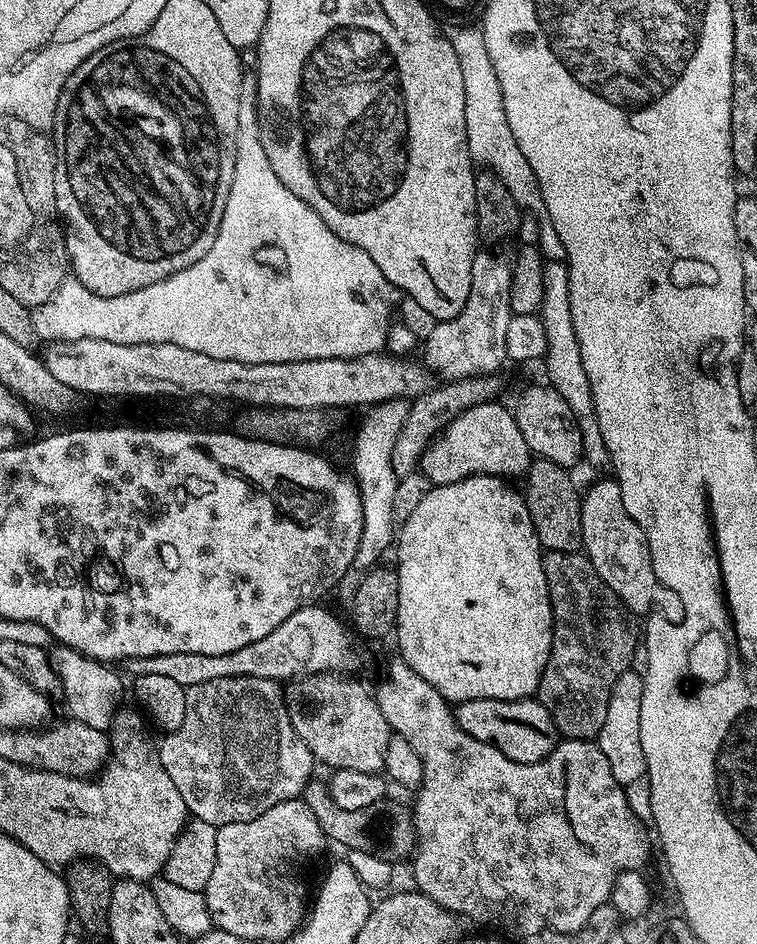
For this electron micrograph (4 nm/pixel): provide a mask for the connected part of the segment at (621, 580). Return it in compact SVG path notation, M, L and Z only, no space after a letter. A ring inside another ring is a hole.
M600 478L597 484L592 484L582 496L582 538L583 553L598 570L598 578L618 594L618 598L637 617L644 618L657 612L670 622L677 624L685 618L685 606L682 598L670 590L665 584L657 581L653 572L653 559L650 558L648 539L626 514L626 506L622 506L622 490L616 485L615 479Z

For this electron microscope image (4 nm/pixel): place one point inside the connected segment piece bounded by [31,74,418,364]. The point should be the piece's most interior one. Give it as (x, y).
(278, 285)

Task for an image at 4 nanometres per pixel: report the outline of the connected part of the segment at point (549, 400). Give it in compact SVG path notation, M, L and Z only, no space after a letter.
M544 382L530 385L517 398L514 415L518 422L518 430L522 430L522 438L526 438L526 446L532 452L533 457L549 460L569 470L575 469L575 464L579 465L583 461L584 443L582 442L582 430L578 430L578 422L574 418L574 414L570 414L570 406L566 406L566 398L562 398L562 394L558 394L558 390L554 390Z

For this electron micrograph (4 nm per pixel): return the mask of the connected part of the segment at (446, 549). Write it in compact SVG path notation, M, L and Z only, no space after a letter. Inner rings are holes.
M471 476L462 482L453 484L437 484L422 498L414 514L406 518L398 528L398 543L395 545L396 561L394 567L398 574L398 618L394 641L400 647L399 655L414 671L438 694L442 694L449 702L462 700L526 700L536 695L536 688L542 678L542 670L546 670L546 662L552 649L552 607L550 594L546 586L546 574L542 570L542 549L540 539L534 530L534 522L530 522L530 510L526 506L523 495L511 488L511 483L498 476Z

